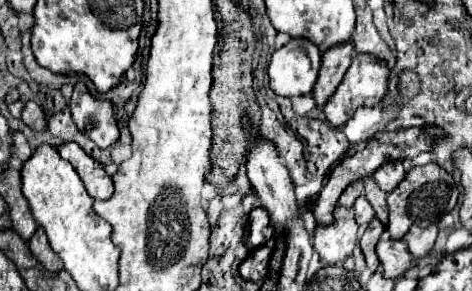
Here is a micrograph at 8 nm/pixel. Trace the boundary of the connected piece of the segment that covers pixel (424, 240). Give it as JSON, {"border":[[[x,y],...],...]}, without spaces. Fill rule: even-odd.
{"border":[[[414,225],[414,227],[404,235],[404,241],[408,243],[412,257],[424,257],[424,255],[434,247],[436,235],[438,235],[436,225],[428,225],[426,229],[420,229],[420,227]]]}

